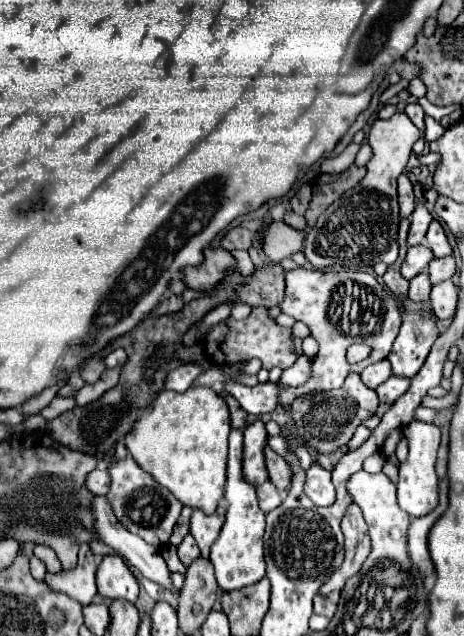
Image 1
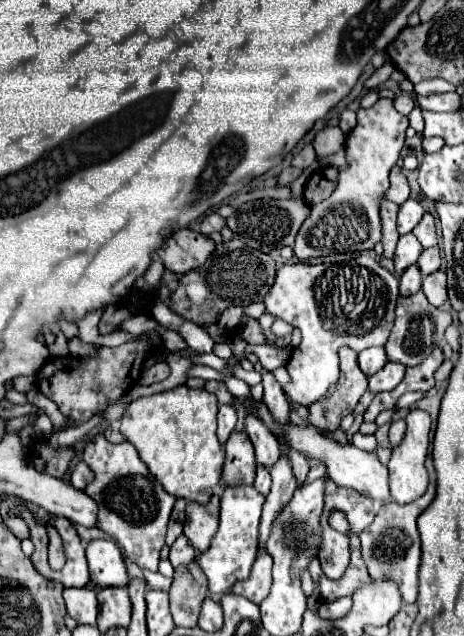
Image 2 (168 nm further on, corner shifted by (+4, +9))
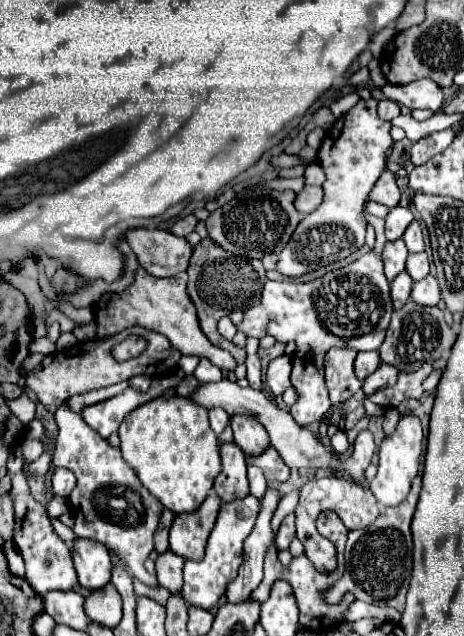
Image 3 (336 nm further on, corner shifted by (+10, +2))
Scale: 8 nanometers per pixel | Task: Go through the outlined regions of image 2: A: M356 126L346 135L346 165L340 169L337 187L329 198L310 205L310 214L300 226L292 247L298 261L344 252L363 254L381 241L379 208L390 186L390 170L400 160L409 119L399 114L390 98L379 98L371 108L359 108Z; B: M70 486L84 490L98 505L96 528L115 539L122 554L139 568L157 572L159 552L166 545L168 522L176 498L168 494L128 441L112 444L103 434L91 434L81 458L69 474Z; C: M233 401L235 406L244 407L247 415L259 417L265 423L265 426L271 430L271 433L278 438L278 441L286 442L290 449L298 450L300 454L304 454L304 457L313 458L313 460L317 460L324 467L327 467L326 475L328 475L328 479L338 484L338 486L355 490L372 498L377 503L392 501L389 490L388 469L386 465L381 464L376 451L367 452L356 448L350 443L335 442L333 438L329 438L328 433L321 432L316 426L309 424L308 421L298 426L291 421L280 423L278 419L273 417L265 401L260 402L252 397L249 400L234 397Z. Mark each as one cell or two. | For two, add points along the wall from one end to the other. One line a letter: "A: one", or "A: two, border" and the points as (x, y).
A: one
B: two, border (80, 459), (88, 466), (91, 473), (91, 480), (84, 489)
C: one

